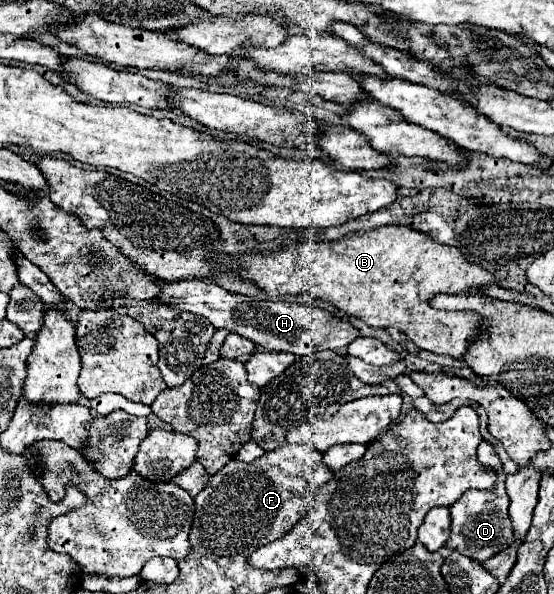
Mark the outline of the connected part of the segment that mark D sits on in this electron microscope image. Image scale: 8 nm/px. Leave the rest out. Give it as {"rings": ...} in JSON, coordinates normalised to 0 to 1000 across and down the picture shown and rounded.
{"rings":[[[870,742],[863,749],[863,776],[874,790],[884,790],[899,800],[892,823],[877,823],[877,827],[863,827],[863,823],[848,823],[841,827],[830,843],[823,843],[823,850],[812,854],[812,867],[816,867],[816,901],[812,911],[805,911],[801,921],[819,924],[863,948],[874,948],[877,941],[906,931],[910,924],[917,924],[928,914],[928,891],[921,880],[921,867],[917,867],[917,830],[910,823],[910,790],[903,783],[903,773],[895,769],[892,756]]]}

